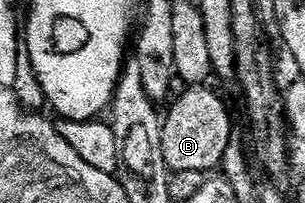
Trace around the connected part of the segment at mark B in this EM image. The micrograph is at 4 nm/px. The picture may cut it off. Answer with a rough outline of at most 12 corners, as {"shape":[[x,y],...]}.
{"shape":[[186,88],[164,118],[174,174],[216,170],[235,140],[225,101]]}

